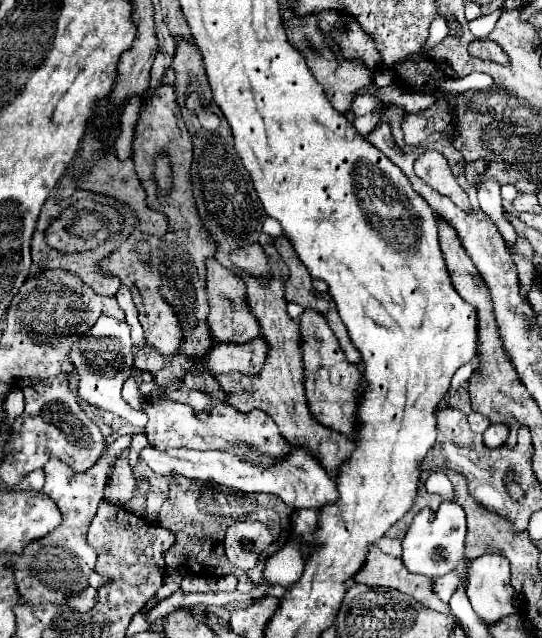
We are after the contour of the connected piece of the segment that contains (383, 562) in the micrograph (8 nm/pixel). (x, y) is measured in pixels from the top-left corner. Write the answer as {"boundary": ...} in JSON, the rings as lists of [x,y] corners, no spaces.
{"boundary":[[[376,545],[368,553],[368,561],[366,561],[364,569],[354,577],[354,581],[370,585],[370,587],[396,589],[400,593],[414,597],[418,603],[422,603],[434,611],[440,611],[444,615],[452,615],[450,605],[444,603],[434,593],[434,579],[408,573],[408,569],[404,569],[402,559],[382,553]]]}

